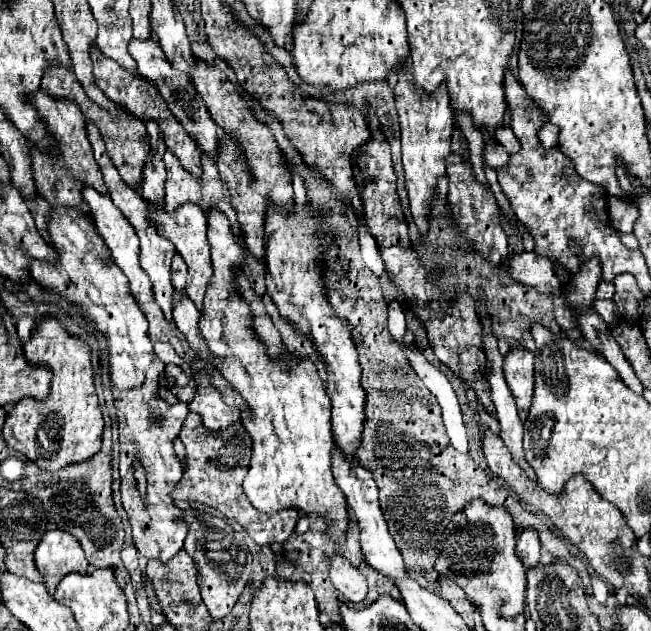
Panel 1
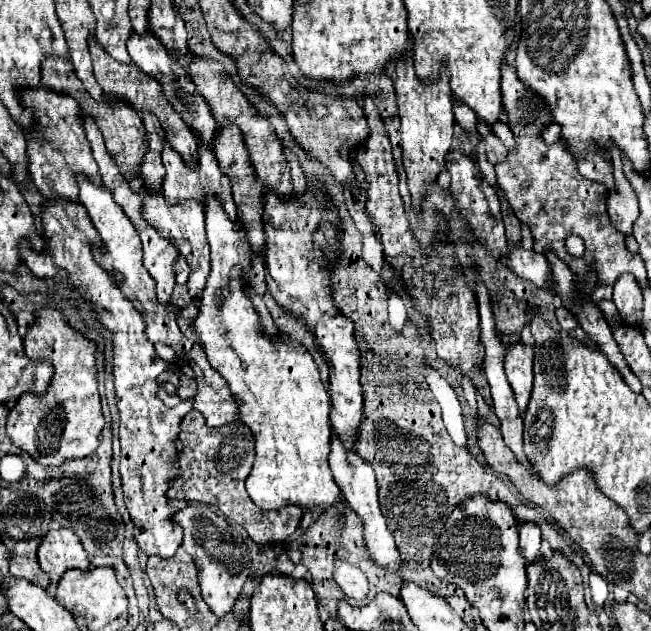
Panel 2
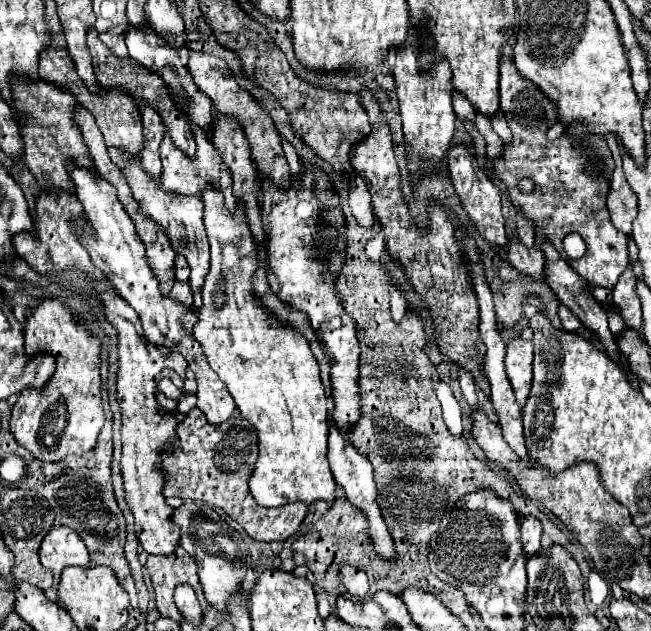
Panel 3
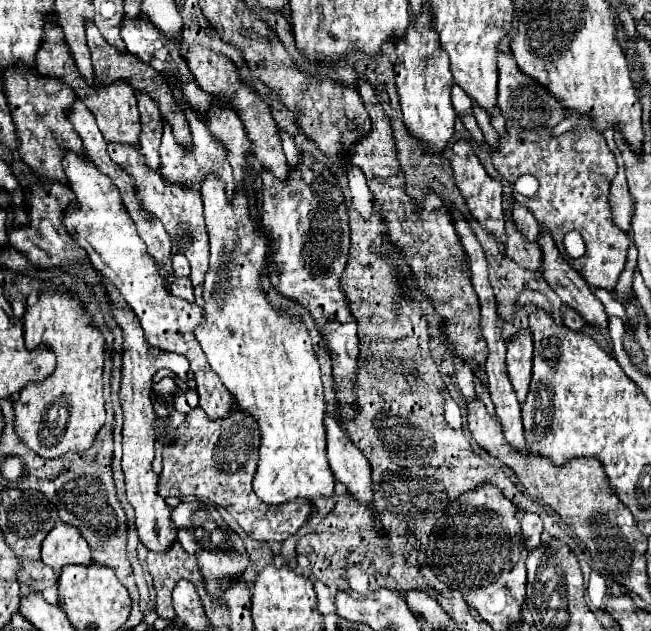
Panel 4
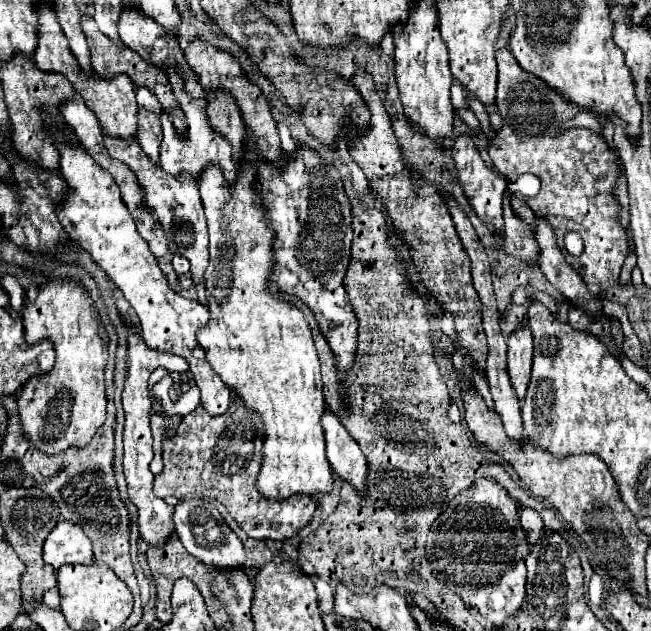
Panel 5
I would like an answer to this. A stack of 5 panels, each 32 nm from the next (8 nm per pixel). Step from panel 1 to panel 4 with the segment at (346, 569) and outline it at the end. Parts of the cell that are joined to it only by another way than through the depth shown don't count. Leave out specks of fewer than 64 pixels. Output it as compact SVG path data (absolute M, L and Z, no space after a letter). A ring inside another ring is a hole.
M350 570L348 572L348 584L350 584L352 590L356 590L360 594L364 594L368 590L368 578L358 570Z

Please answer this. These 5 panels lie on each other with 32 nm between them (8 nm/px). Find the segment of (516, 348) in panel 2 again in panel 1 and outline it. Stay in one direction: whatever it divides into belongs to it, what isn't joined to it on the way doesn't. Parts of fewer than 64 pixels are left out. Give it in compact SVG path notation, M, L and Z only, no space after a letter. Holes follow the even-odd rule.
M514 348L504 358L504 376L518 404L518 414L526 420L534 390L534 354L526 348Z

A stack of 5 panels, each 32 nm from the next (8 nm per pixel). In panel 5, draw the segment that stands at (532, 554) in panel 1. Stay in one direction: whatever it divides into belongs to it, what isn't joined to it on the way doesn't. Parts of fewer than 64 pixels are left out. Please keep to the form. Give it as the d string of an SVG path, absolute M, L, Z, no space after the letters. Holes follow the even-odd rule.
M520 508L520 524L528 536L530 544L536 544L542 532L542 518L534 508Z

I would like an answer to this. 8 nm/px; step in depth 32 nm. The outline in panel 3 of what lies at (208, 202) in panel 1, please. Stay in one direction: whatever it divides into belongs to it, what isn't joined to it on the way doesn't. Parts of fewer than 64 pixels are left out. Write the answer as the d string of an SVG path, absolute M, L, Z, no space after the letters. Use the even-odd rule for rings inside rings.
M190 122L194 140L196 140L196 156L184 156L172 140L168 140L168 132L164 134L164 140L160 144L160 156L162 156L162 184L166 190L174 190L180 194L202 194L202 188L206 182L214 182L222 188L226 198L226 208L234 210L234 192L232 192L232 174L228 168L224 168L224 160L220 160L220 152L216 152L216 146L212 144L212 138L206 128L200 128L196 122Z

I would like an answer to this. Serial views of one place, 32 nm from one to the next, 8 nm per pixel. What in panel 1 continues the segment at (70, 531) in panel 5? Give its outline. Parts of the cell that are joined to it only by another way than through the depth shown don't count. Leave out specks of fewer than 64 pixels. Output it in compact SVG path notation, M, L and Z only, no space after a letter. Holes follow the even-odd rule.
M50 530L44 534L36 548L36 566L46 578L46 588L54 594L58 582L68 572L86 572L88 560L80 542L64 530Z

